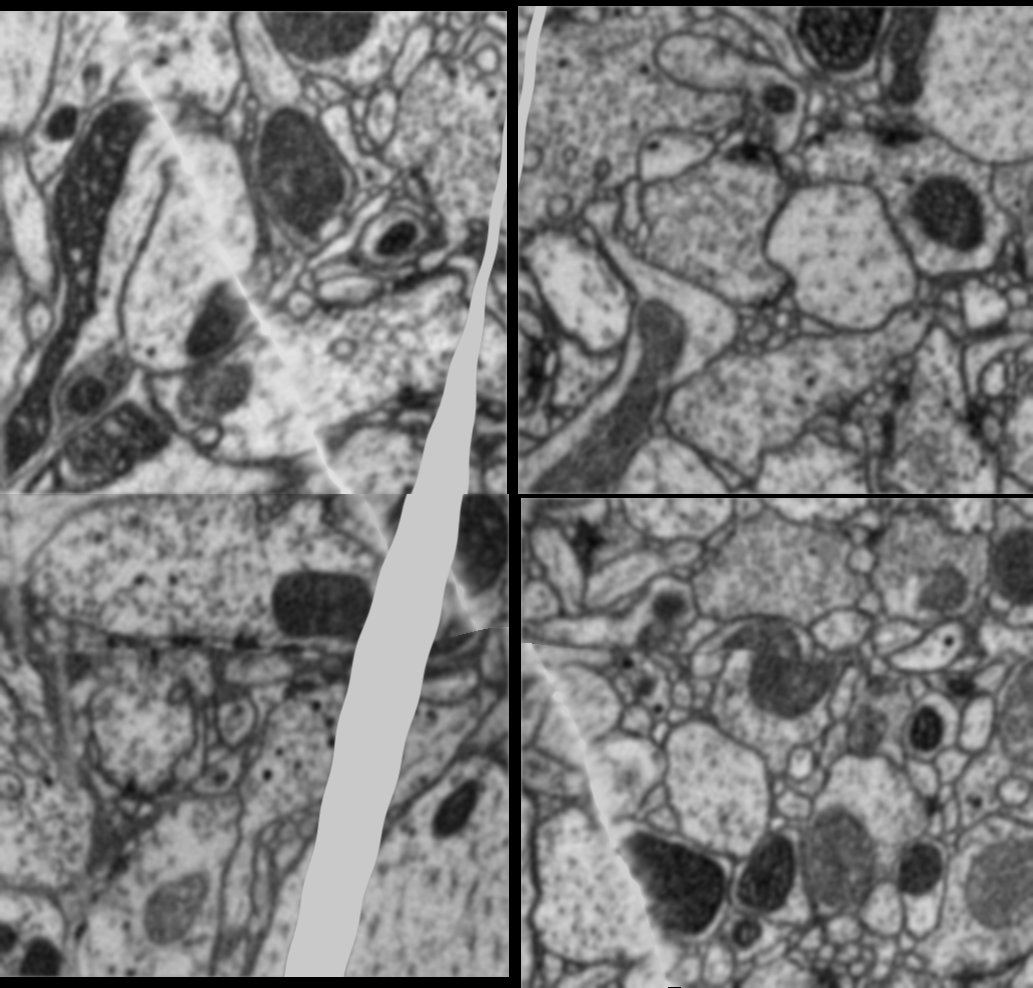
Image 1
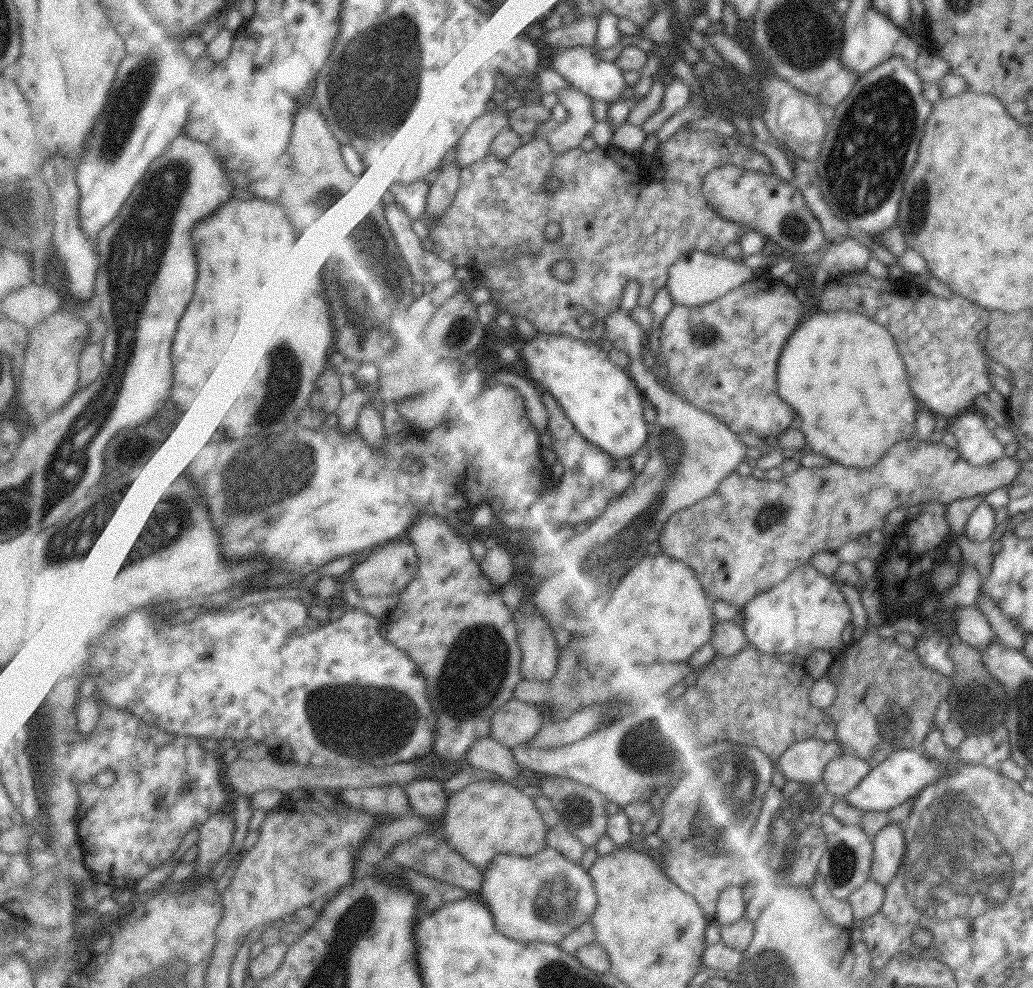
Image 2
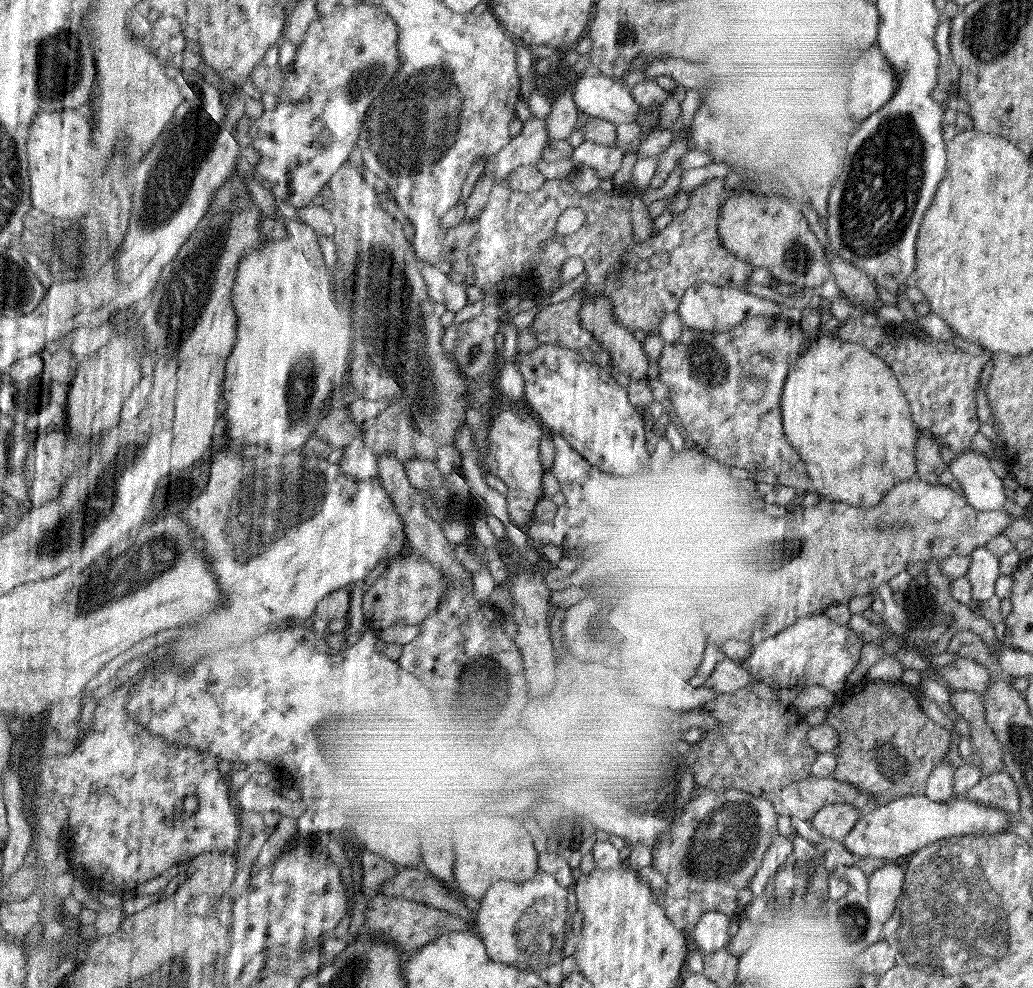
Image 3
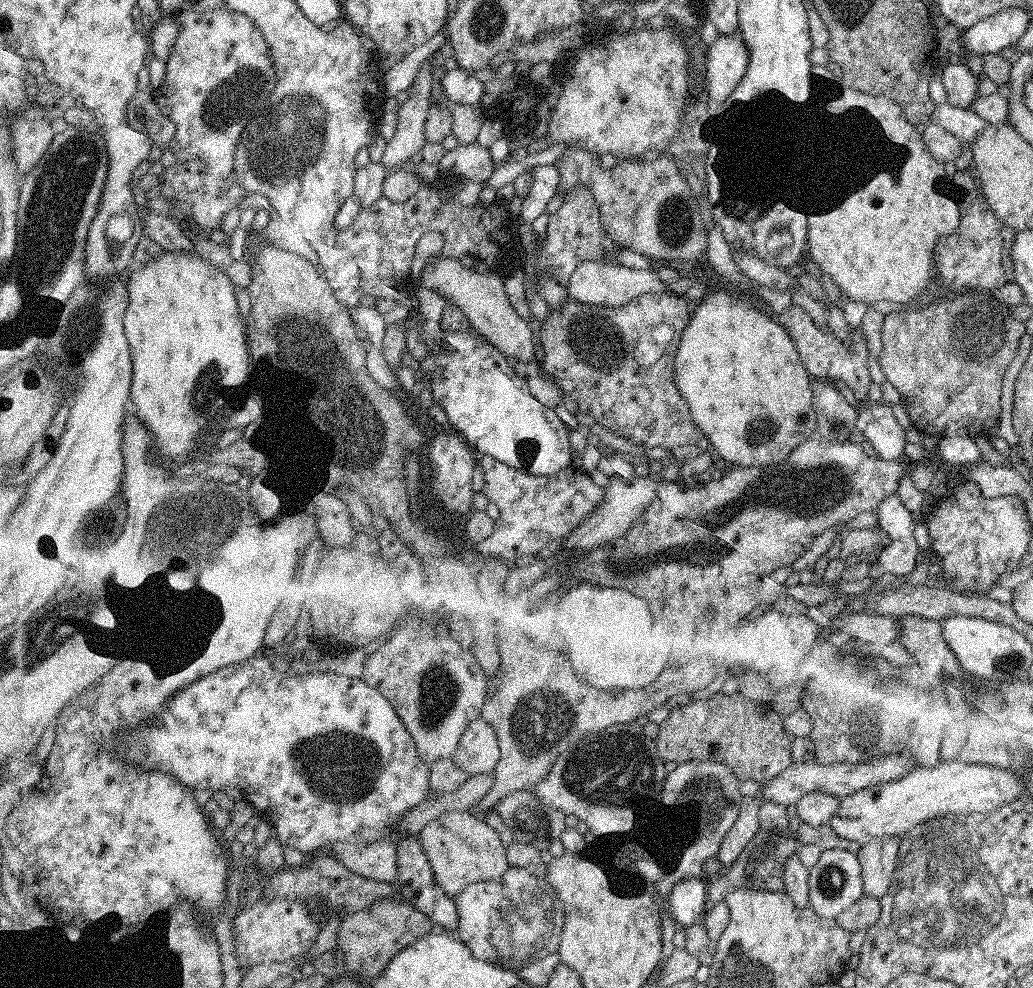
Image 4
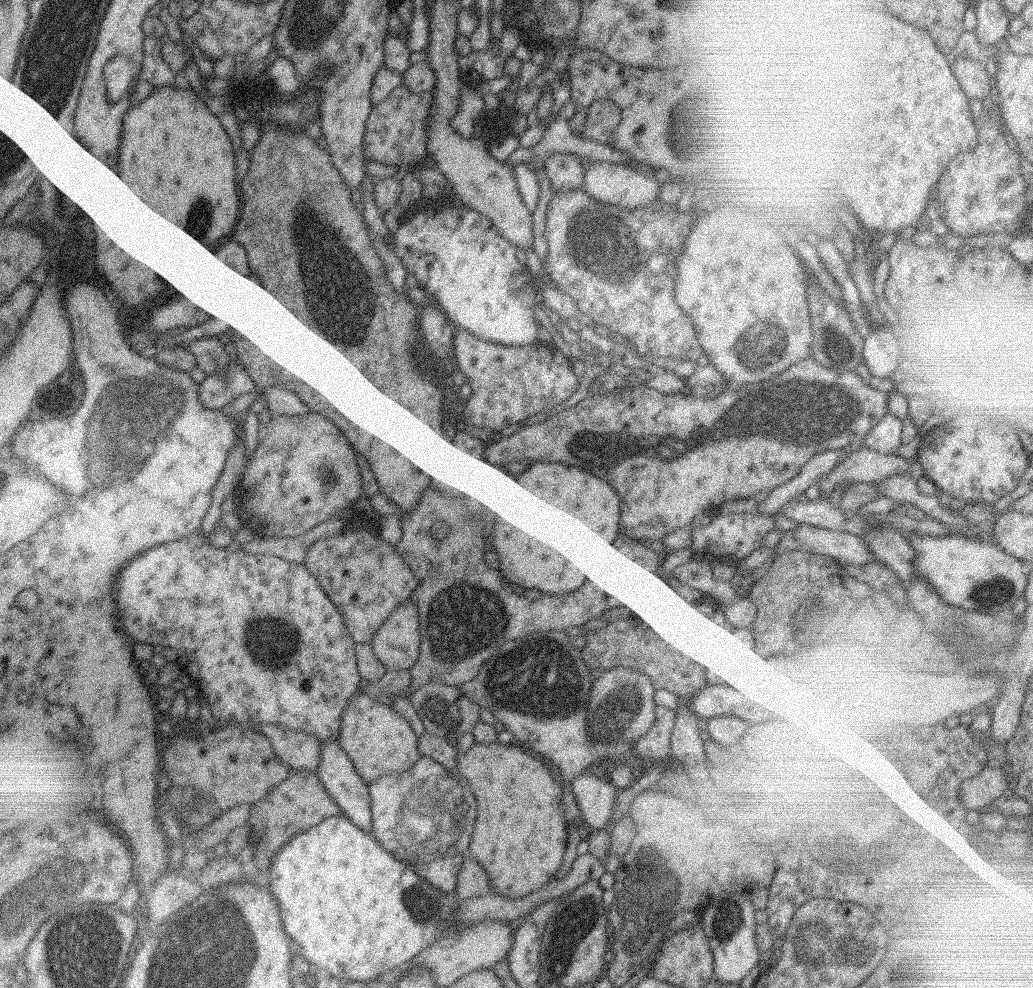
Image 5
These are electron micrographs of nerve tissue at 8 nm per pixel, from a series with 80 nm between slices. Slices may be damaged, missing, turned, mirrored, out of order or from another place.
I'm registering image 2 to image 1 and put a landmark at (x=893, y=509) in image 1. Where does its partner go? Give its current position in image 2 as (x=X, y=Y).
(x=862, y=642)

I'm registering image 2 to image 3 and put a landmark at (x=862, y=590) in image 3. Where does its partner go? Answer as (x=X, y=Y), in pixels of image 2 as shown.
(x=853, y=547)

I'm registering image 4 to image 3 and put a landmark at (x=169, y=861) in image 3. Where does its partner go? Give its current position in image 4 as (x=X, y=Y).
(x=145, y=898)

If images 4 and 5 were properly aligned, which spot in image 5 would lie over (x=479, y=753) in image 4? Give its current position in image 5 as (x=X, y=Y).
(x=403, y=644)

